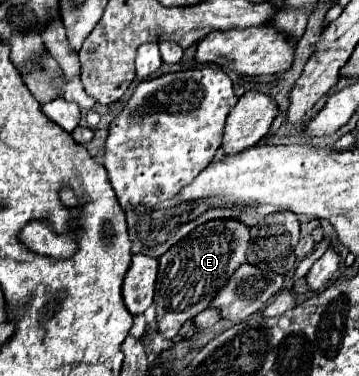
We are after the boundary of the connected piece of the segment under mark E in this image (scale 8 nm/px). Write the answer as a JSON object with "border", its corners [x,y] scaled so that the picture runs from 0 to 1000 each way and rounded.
{"border":[[[593,582],[577,588],[532,625],[487,646],[443,689],[443,731],[432,769],[432,816],[437,816],[437,864],[443,880],[482,902],[521,848],[538,848],[549,832],[588,811],[588,795],[604,785],[610,763],[660,721],[660,710],[688,694],[694,657],[694,604],[660,582]]]}

